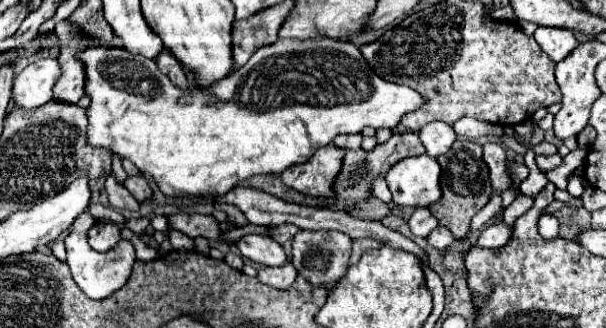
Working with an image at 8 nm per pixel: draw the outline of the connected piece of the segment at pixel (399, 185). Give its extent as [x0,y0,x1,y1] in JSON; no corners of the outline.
[386,157,440,207]

